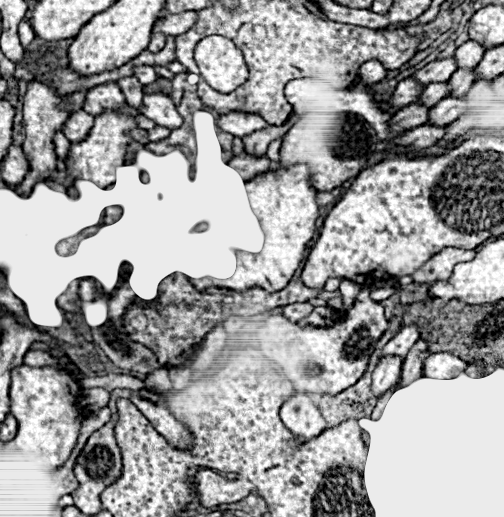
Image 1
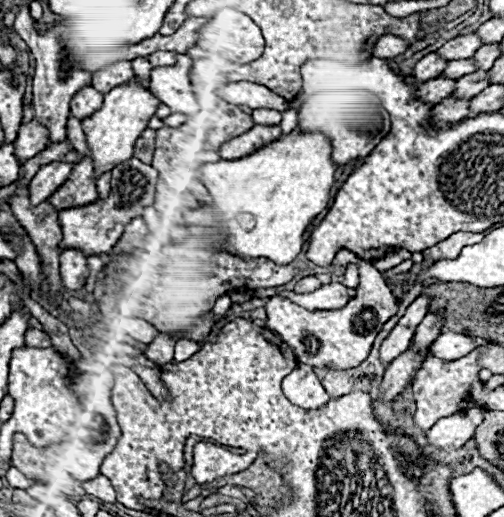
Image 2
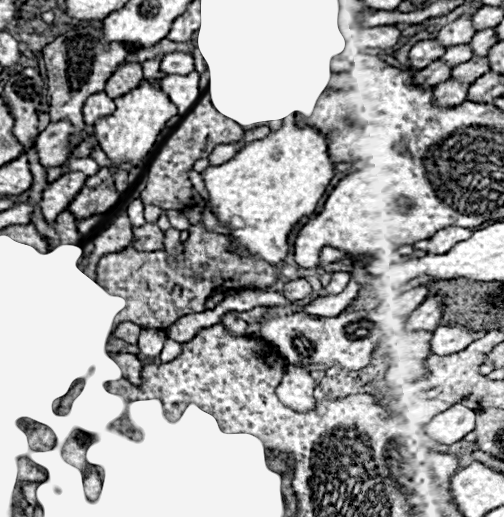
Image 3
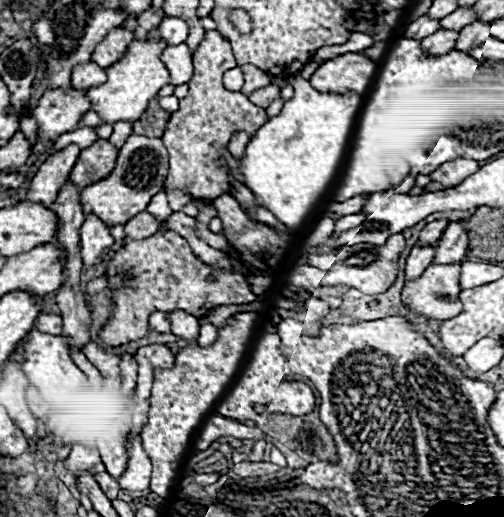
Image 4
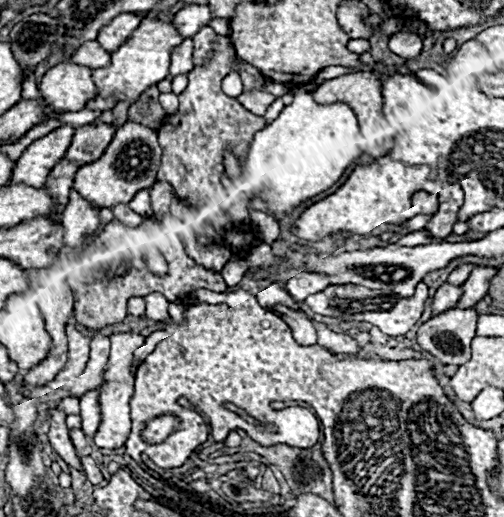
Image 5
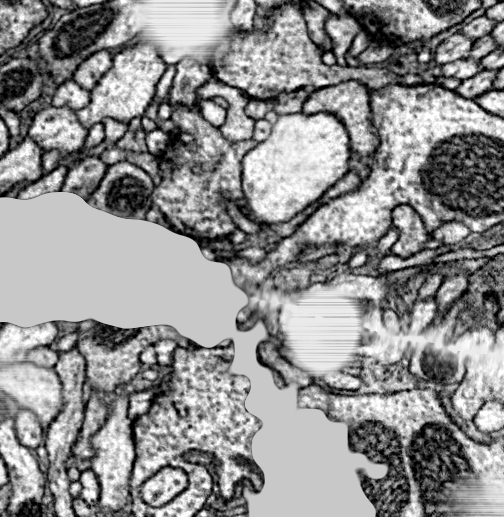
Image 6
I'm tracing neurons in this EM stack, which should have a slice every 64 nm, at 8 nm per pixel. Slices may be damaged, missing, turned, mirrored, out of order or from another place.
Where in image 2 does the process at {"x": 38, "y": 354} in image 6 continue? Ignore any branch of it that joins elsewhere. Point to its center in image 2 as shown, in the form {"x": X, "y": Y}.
{"x": 35, "y": 339}

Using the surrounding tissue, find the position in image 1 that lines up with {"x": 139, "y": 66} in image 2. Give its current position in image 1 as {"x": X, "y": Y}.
{"x": 128, "y": 84}

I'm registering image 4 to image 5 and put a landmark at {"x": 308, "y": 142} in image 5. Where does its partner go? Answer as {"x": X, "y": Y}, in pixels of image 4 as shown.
{"x": 319, "y": 128}

